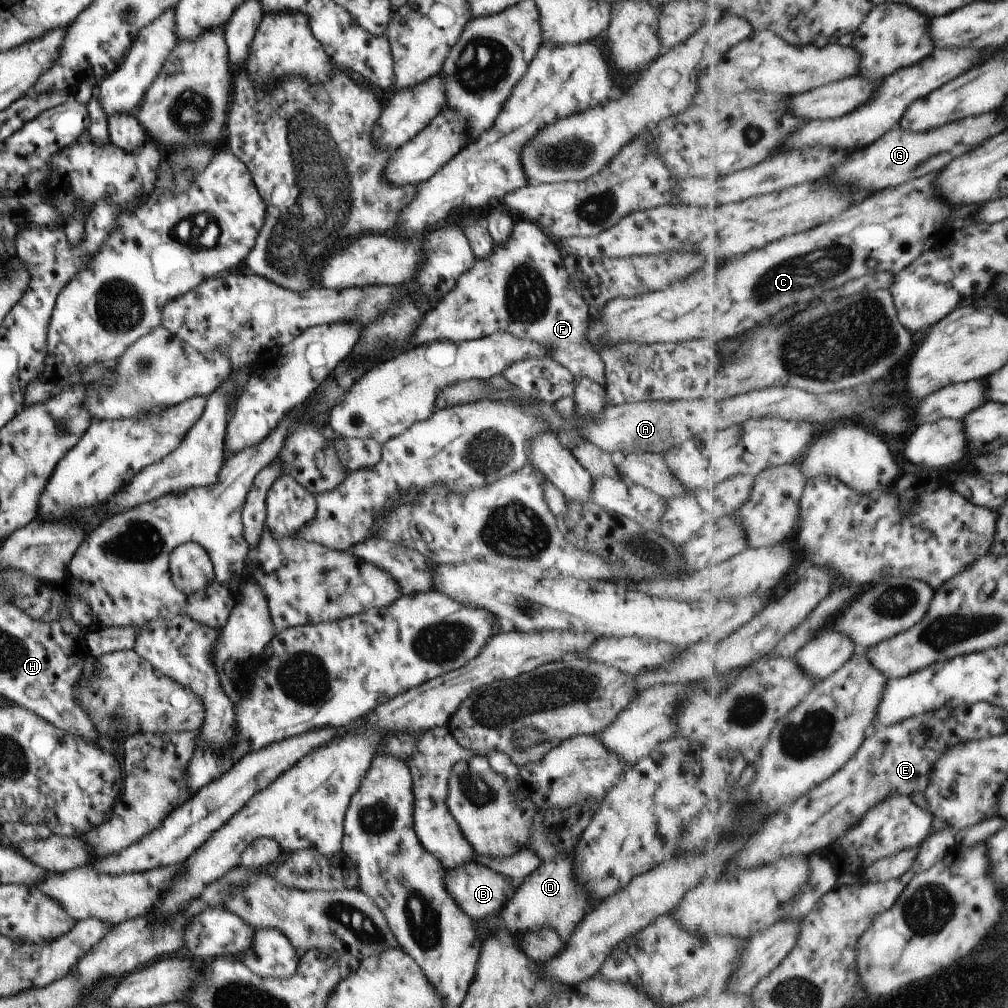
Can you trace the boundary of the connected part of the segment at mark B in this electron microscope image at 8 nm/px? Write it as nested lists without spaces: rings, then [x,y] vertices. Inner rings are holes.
[[[475,861],[460,865],[455,869],[446,869],[444,881],[446,882],[446,889],[453,897],[455,904],[465,912],[468,917],[477,921],[485,919],[486,917],[488,920],[489,917],[497,916],[502,906],[514,893],[509,877],[503,874],[497,874],[494,870]]]

